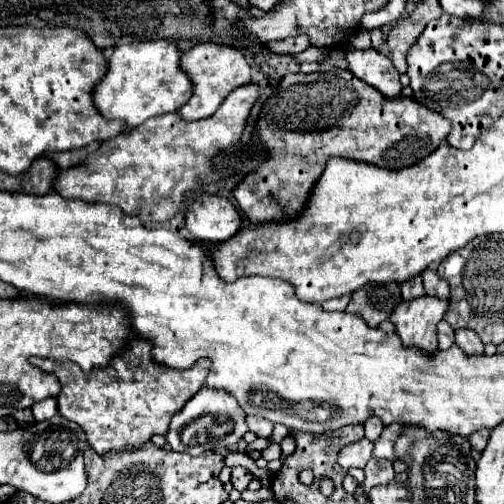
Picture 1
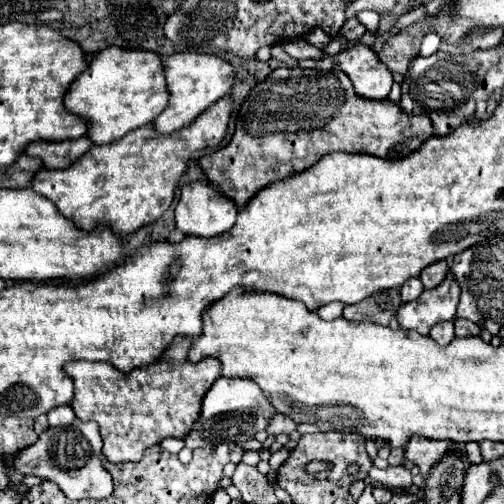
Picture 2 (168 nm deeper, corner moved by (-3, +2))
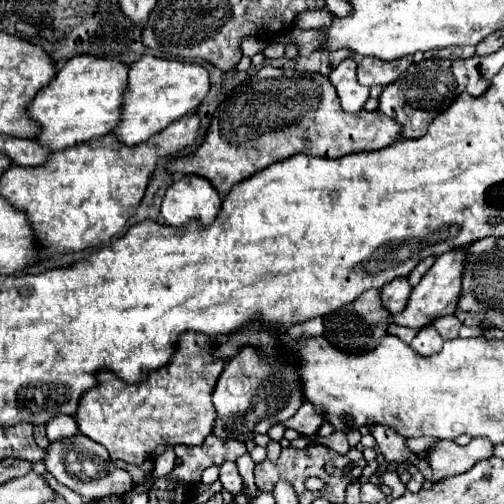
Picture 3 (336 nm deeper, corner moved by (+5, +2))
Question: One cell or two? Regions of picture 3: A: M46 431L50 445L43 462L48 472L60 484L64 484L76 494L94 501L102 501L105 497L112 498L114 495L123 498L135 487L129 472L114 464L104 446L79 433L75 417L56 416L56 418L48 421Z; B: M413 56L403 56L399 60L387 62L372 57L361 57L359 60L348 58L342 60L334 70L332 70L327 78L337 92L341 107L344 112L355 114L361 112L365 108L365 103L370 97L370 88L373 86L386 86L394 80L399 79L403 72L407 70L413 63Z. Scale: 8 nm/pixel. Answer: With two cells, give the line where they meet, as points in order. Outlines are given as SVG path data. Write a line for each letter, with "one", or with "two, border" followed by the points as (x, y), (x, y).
A: two, border (79, 433), (64, 438), (50, 443)
B: two, border (358, 60), (355, 67), (356, 78), (362, 85), (369, 88)

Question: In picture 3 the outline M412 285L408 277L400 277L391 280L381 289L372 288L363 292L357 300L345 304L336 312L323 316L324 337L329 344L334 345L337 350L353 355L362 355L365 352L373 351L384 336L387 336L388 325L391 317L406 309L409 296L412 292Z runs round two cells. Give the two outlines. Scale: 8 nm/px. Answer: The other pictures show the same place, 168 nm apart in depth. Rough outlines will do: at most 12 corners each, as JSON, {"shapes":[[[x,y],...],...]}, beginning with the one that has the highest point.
{"shapes":[[[408,277],[380,289],[383,308],[391,317],[406,309],[413,287]],[[380,289],[323,316],[337,350],[362,355],[387,336]]]}

